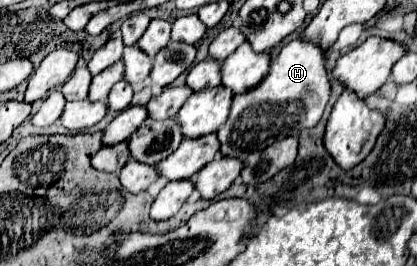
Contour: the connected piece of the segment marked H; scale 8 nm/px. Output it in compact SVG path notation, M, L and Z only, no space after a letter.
M301 37L287 43L273 59L269 75L243 95L235 95L227 123L217 131L221 141L221 153L229 157L245 159L253 151L269 147L273 141L285 139L301 129L315 127L331 97L329 73L325 69L325 51Z

